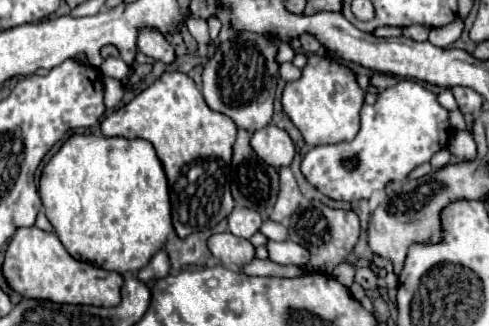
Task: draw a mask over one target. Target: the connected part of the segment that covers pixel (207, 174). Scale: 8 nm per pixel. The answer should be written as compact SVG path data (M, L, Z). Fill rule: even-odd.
M164 73L128 105L110 113L100 123L100 129L106 137L140 137L154 145L168 177L172 225L180 239L190 233L216 227L230 215L234 201L228 185L228 169L236 125L230 117L222 117L222 113L208 109L200 89L188 75Z

